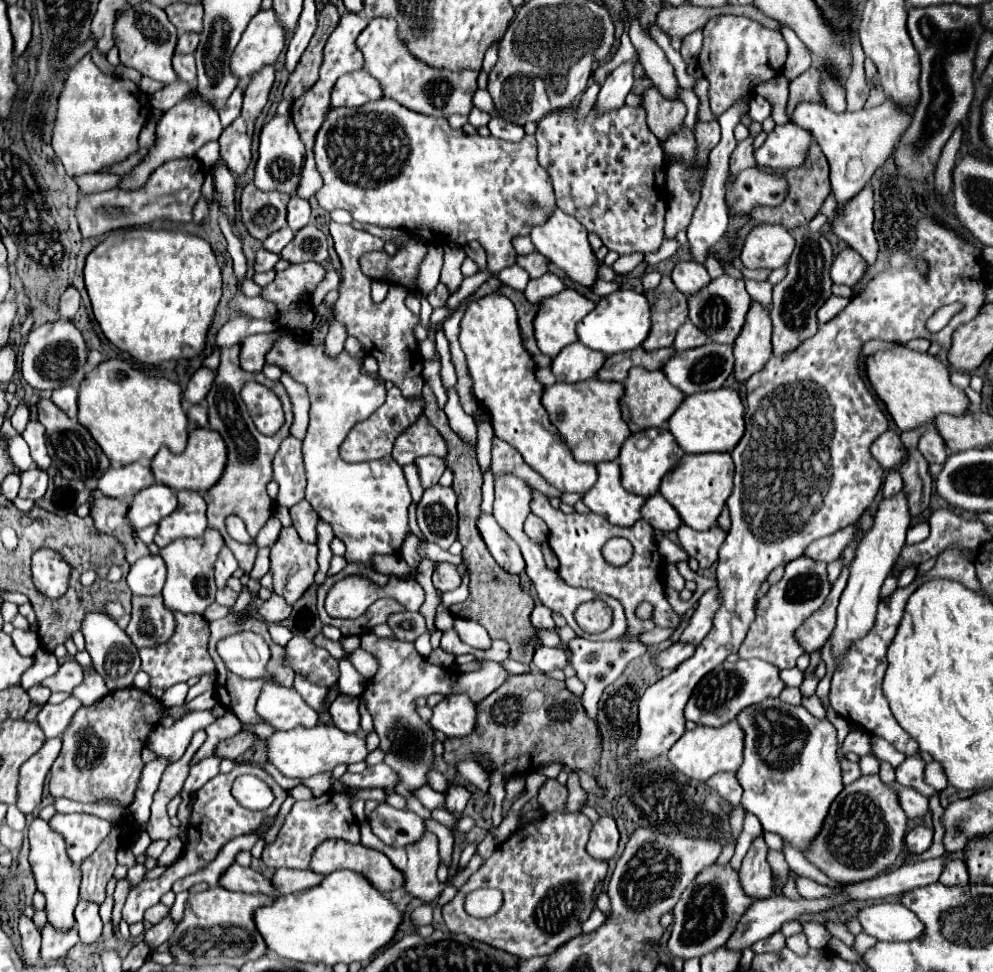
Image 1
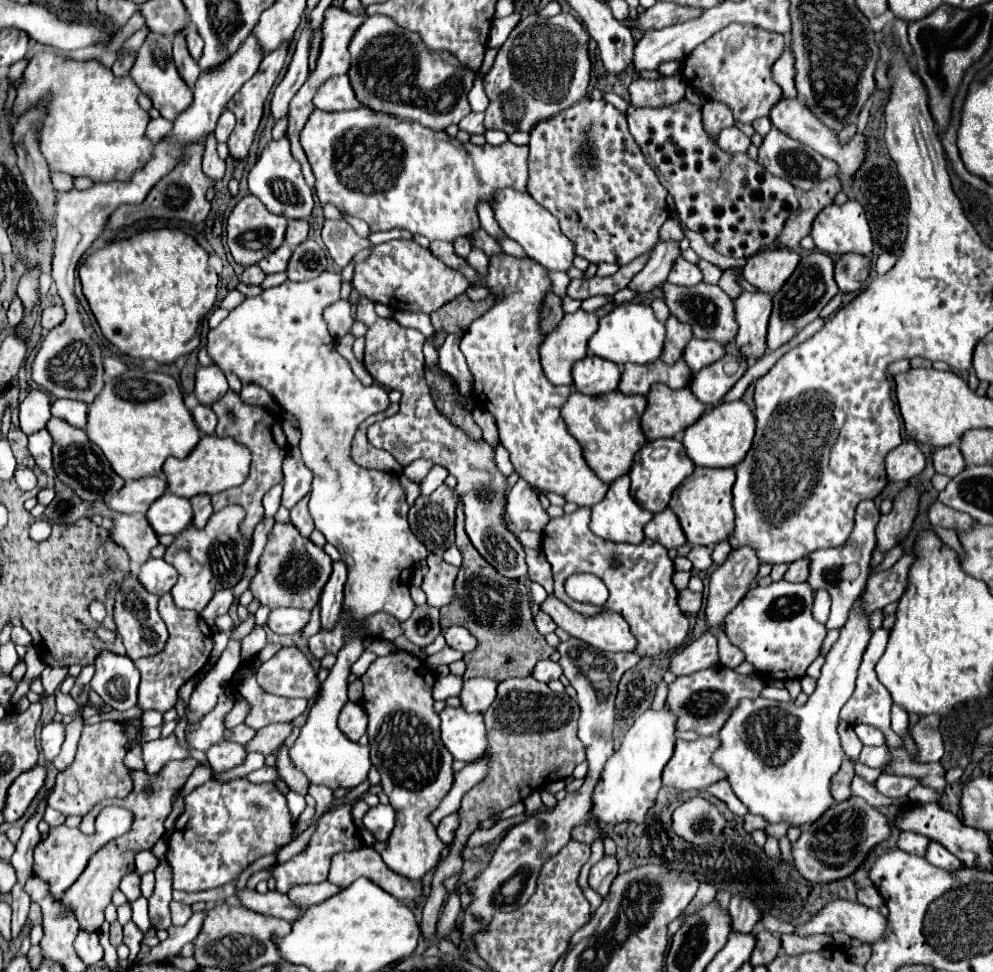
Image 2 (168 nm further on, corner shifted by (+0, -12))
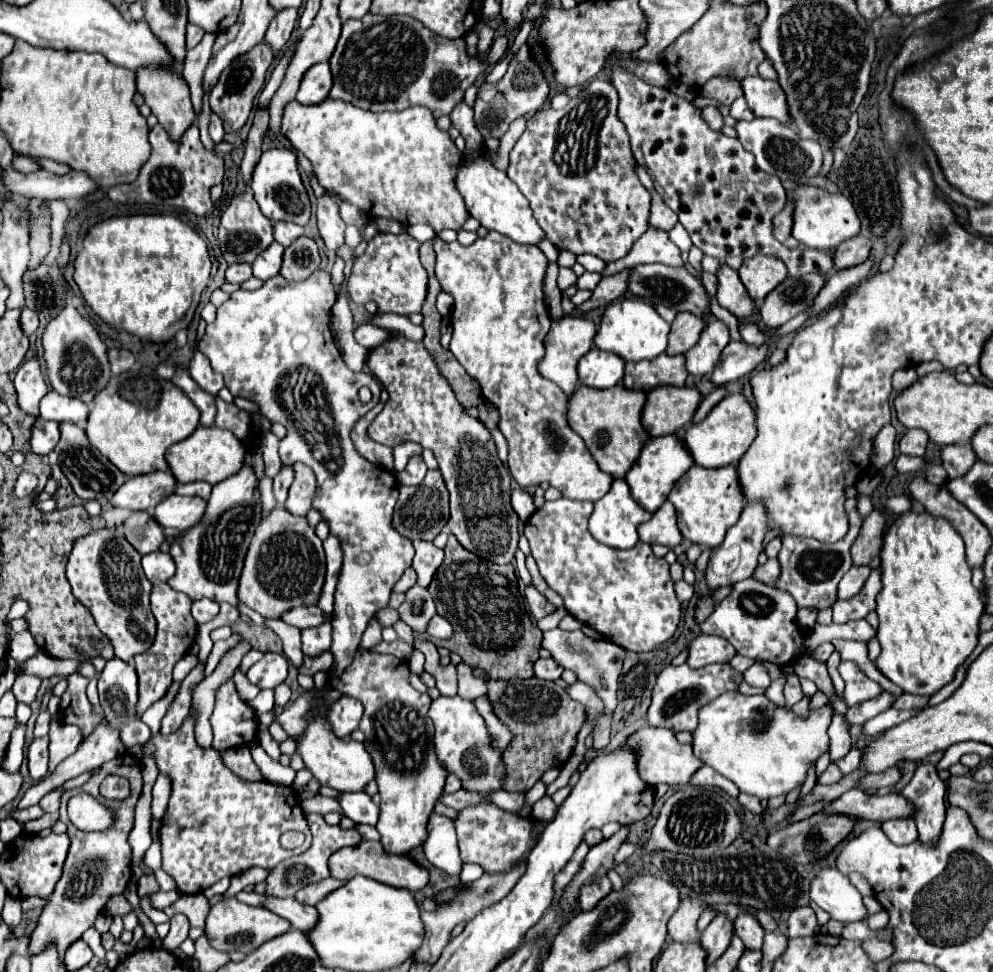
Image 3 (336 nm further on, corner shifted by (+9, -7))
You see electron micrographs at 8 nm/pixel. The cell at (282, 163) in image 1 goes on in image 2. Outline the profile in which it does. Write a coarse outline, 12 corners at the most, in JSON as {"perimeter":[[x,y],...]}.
{"perimeter":[[286,138],[272,140],[248,188],[272,214],[306,220],[312,190]]}

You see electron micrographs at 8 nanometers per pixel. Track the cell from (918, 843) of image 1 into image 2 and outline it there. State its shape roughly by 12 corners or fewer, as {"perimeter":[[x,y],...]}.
{"perimeter":[[900,832],[898,848],[924,856],[928,838],[916,832]]}

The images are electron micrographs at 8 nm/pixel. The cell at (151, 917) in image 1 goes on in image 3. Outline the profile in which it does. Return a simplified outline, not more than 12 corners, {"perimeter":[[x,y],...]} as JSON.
{"perimeter":[[179,891],[151,895],[151,905],[163,911],[181,897]]}

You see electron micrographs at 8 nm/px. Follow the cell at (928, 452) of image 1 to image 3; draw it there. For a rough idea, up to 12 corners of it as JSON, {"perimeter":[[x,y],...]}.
{"perimeter":[[969,441],[941,447],[941,465],[951,479],[975,463]]}

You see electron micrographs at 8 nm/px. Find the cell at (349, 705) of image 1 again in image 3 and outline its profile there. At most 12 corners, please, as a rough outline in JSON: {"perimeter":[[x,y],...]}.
{"perimeter":[[343,695],[329,709],[337,737],[359,727],[363,705]]}

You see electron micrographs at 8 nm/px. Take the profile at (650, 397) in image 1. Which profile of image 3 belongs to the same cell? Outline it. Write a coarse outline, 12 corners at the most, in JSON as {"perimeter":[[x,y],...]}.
{"perimeter":[[655,387],[641,423],[651,437],[691,423],[701,393]]}

